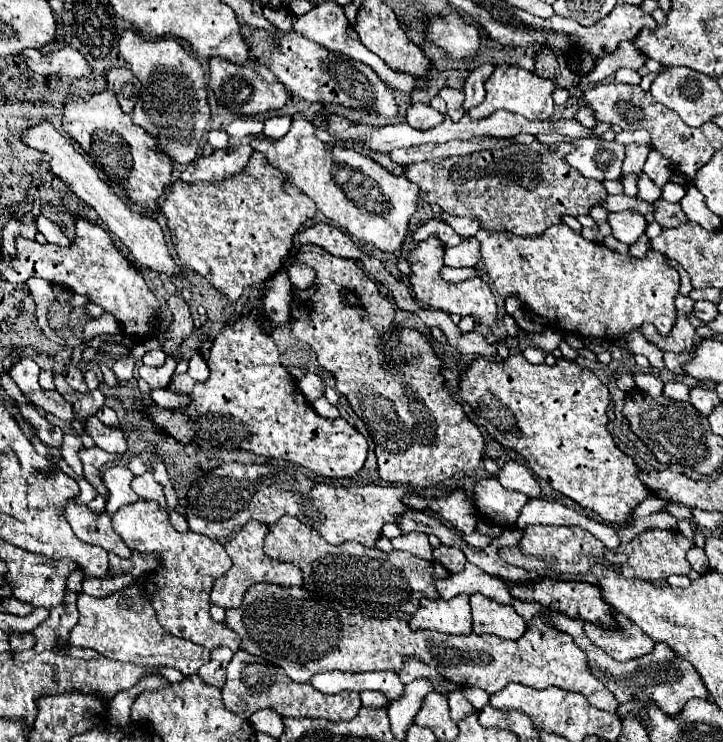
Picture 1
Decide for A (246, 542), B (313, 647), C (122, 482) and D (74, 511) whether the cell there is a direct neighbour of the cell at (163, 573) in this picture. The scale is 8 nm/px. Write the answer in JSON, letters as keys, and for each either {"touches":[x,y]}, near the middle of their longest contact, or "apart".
{"A":{"touches":[223,574]},"B":{"touches":[234,632]},"C":{"touches":[126,505]},"D":{"touches":[119,536]}}

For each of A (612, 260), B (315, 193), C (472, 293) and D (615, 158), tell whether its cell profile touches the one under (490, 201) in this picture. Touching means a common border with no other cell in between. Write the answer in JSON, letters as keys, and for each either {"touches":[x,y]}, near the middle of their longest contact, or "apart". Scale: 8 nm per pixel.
{"A":{"touches":[520,235]},"B":{"touches":[413,183]},"C":"apart","D":{"touches":[576,169]}}

